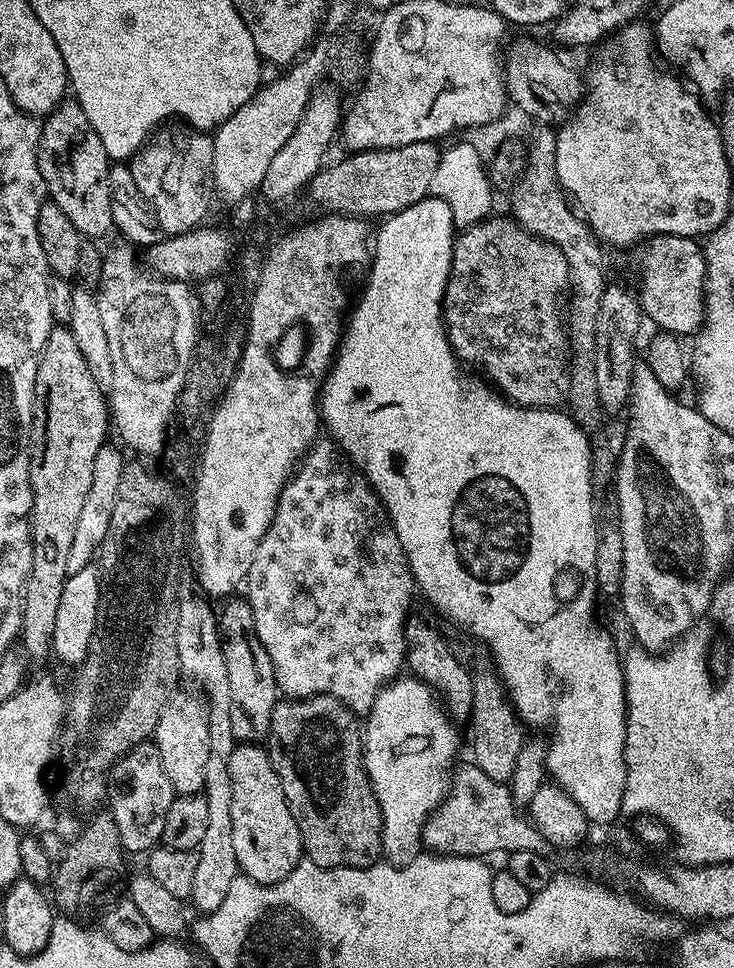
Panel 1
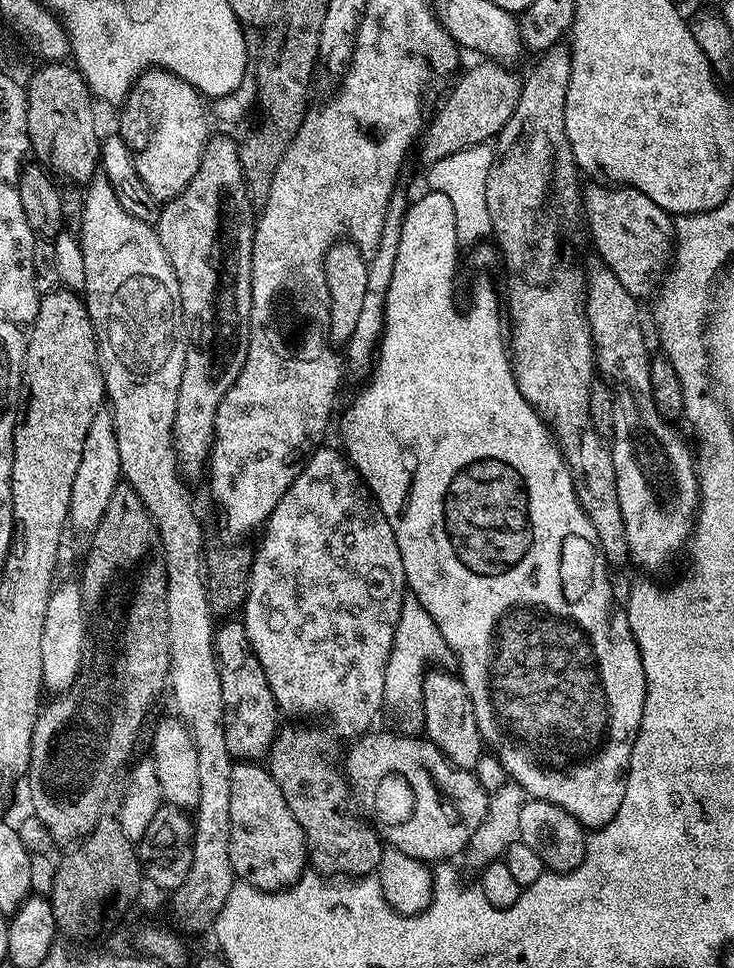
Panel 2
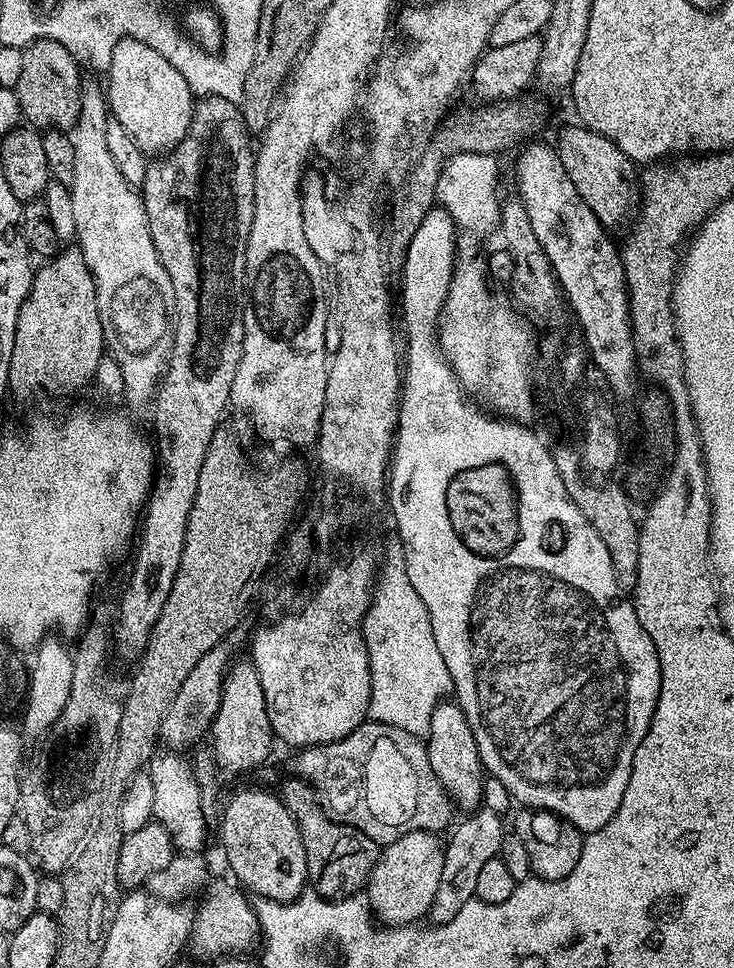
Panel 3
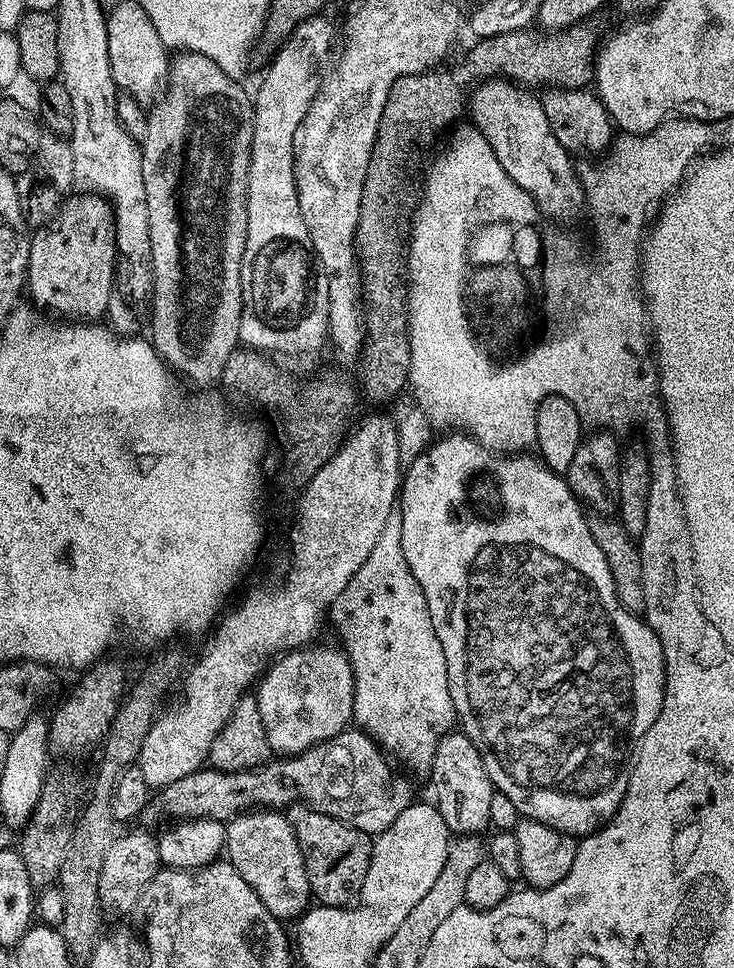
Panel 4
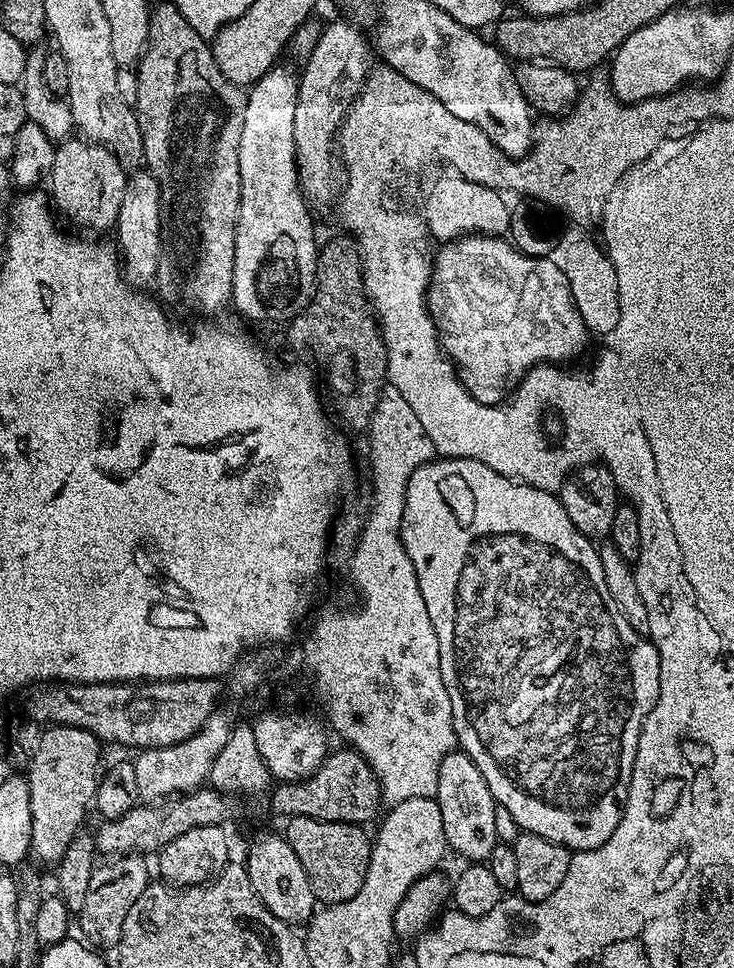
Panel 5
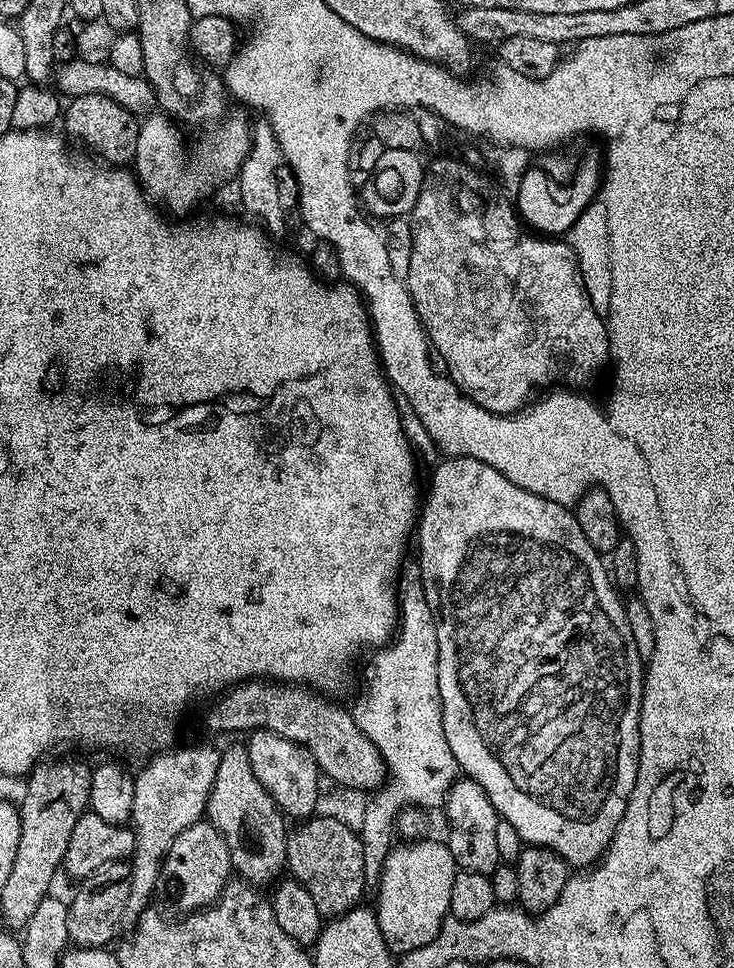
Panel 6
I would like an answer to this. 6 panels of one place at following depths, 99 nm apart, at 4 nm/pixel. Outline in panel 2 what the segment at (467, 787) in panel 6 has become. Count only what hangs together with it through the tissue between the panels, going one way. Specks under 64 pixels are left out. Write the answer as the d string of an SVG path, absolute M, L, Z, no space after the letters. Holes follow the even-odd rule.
M435 671L424 673L422 713L424 712L424 728L428 731L425 732L427 739L440 751L441 757L447 758L457 768L475 769L482 755L482 741L470 694L455 671Z

